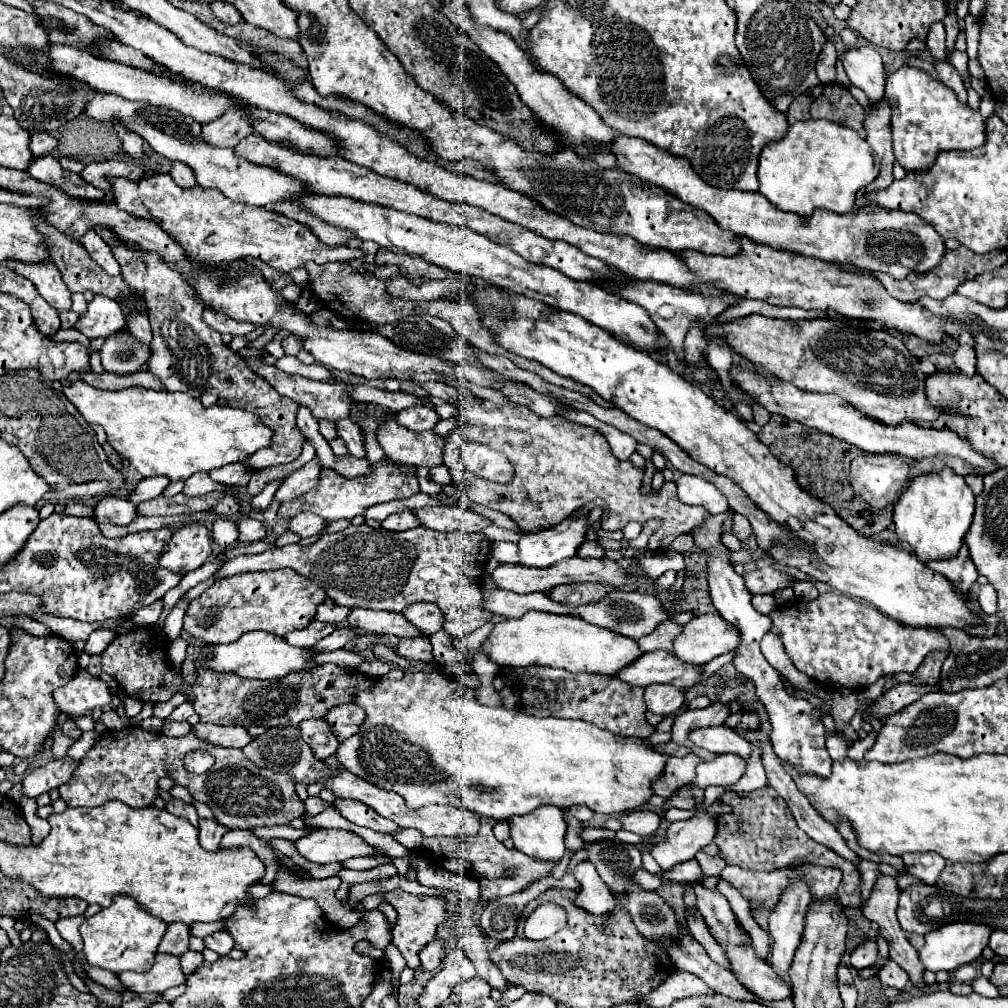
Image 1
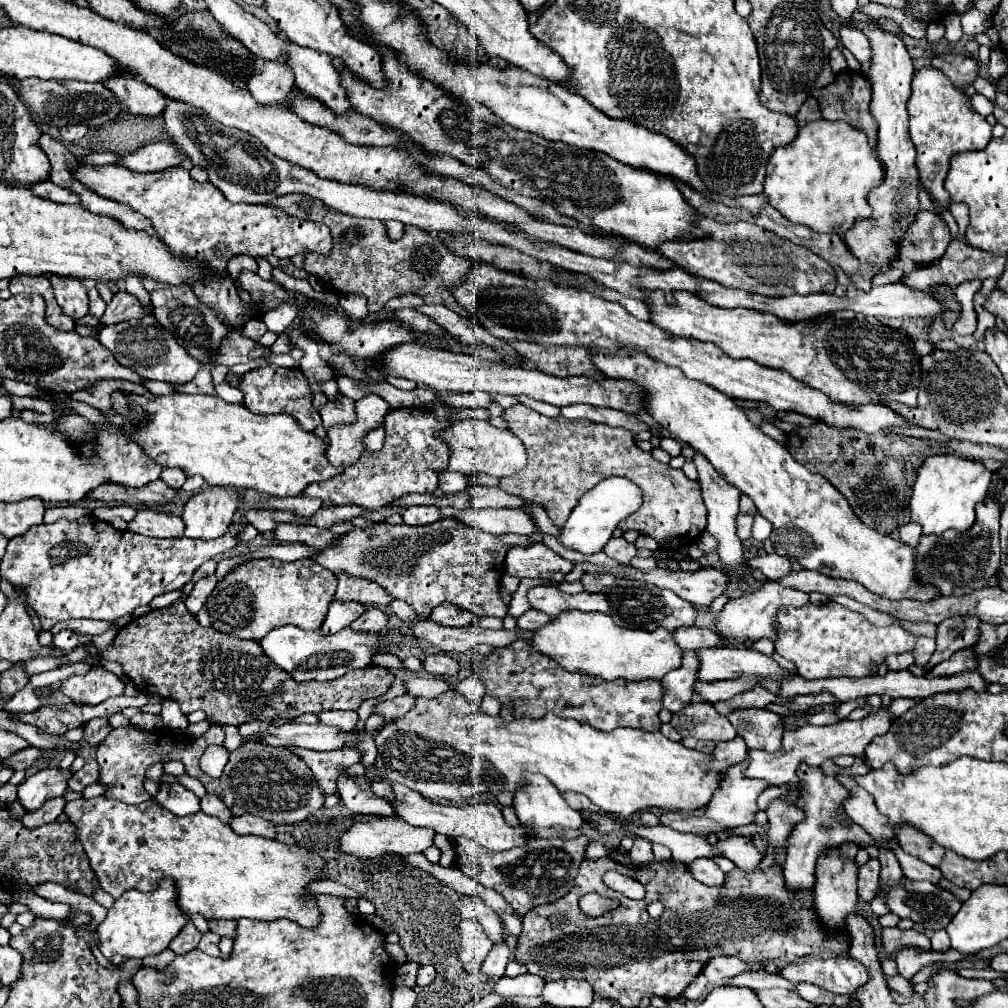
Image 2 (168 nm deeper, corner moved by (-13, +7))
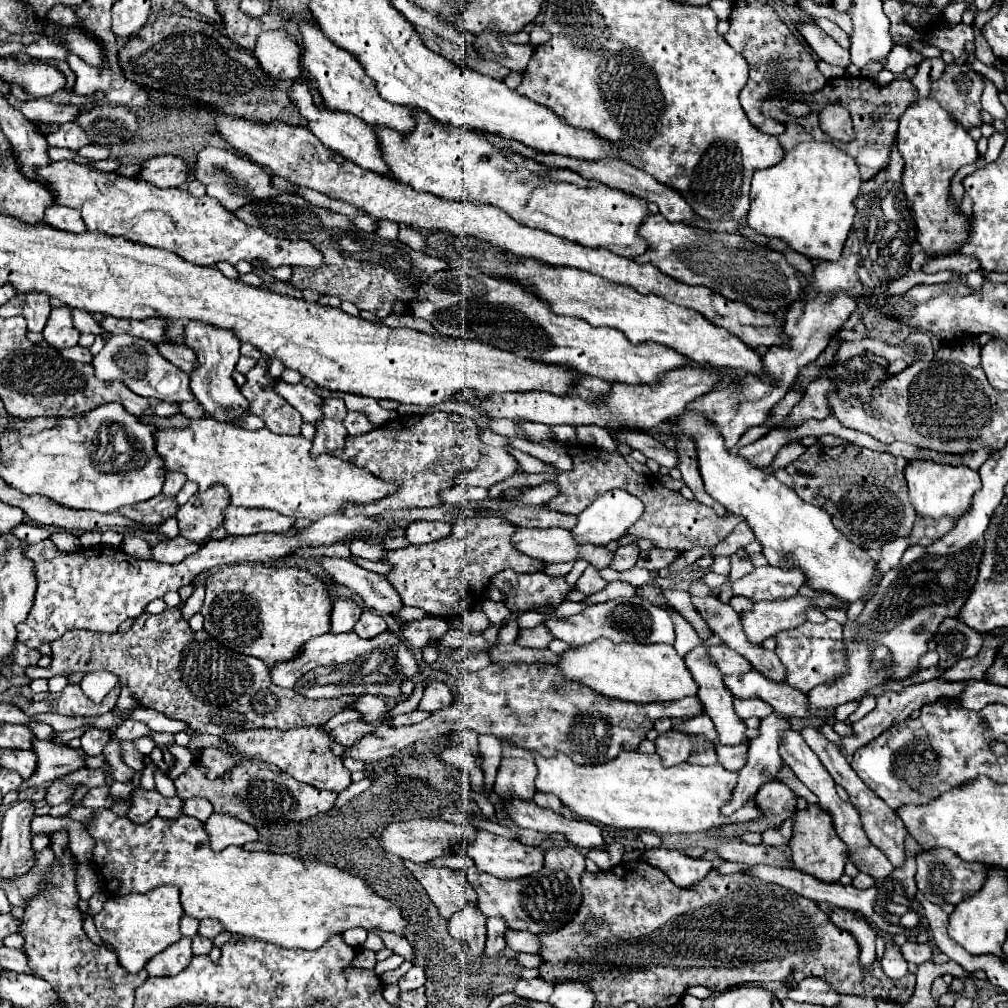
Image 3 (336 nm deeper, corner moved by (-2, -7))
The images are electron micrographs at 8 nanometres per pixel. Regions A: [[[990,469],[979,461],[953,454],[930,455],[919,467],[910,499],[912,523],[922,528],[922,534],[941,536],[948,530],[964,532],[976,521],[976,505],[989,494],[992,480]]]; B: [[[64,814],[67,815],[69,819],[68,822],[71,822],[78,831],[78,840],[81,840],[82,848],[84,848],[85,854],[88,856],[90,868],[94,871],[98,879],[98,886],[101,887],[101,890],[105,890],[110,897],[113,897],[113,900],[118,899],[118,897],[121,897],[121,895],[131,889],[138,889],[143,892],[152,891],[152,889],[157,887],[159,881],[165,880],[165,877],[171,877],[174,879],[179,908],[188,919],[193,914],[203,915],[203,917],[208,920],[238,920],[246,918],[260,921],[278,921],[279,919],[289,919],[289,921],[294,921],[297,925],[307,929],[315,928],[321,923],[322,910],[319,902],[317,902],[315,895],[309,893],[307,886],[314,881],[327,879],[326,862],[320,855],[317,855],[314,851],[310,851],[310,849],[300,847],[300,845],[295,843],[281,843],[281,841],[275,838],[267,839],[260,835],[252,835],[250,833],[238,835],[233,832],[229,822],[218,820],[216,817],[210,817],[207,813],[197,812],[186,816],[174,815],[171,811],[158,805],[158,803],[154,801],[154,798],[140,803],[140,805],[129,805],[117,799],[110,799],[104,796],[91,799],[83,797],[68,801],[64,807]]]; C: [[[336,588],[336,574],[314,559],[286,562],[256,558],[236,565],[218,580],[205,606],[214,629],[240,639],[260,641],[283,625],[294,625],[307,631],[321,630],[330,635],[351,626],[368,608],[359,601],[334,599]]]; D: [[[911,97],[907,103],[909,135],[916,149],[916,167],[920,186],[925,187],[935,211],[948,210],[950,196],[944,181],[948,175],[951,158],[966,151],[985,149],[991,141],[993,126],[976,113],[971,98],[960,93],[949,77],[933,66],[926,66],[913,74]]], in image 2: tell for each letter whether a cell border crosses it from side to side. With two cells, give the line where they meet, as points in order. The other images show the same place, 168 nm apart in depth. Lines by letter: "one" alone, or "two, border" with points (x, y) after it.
A: one
B: one
C: two, border (334, 599), (328, 605), (326, 616), (319, 627), (320, 629)
D: one

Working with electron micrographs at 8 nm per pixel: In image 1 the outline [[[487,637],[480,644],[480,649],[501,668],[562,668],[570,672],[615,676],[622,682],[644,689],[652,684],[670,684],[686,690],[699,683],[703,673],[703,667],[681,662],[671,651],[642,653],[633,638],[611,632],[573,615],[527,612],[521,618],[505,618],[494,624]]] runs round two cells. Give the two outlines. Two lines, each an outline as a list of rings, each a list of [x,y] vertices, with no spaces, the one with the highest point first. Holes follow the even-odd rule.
[[[531,611],[521,618],[505,618],[494,624],[492,632],[480,644],[482,652],[501,668],[532,666],[562,668],[570,672],[615,676],[642,655],[638,643],[573,615]]]
[[[653,650],[620,668],[615,678],[644,689],[652,684],[670,684],[686,690],[699,683],[701,673],[703,667],[681,662],[671,651]]]

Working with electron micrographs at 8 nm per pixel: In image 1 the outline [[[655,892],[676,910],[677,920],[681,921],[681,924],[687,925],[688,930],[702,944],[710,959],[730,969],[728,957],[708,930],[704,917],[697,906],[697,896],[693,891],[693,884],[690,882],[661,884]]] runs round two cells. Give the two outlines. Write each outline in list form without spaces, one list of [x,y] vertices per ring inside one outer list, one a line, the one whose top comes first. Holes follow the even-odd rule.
[[[681,883],[661,884],[660,888],[655,890],[655,892],[660,894],[660,896],[676,910],[677,920],[681,921],[681,924],[686,925],[686,915],[683,904],[684,887],[681,886]]]
[[[685,882],[681,883],[681,886],[684,887],[683,904],[688,930],[702,944],[711,960],[730,969],[728,957],[723,951],[723,948],[718,945],[710,930],[708,930],[709,928],[706,926],[704,917],[697,906],[697,896],[695,891],[693,891],[693,884]]]

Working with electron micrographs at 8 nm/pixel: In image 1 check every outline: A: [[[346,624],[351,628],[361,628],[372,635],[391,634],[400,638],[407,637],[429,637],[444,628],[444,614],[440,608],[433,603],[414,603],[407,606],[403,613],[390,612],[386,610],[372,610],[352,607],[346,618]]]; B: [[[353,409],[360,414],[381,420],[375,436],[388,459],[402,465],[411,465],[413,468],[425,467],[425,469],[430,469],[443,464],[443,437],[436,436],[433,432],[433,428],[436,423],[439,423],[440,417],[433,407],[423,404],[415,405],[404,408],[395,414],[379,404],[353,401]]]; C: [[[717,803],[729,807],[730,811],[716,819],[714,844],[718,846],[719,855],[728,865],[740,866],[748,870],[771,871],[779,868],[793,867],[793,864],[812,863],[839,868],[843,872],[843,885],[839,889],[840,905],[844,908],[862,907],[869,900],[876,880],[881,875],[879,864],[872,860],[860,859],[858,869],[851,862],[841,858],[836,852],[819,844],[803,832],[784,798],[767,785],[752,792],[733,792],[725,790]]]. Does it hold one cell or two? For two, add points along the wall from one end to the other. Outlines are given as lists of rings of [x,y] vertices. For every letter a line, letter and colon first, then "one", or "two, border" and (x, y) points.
A: two, border (403, 613), (402, 615), (423, 634)
B: two, border (396, 413), (398, 420), (404, 426), (416, 432), (428, 429), (432, 431)
C: two, border (858, 869), (857, 871), (860, 876), (860, 906)

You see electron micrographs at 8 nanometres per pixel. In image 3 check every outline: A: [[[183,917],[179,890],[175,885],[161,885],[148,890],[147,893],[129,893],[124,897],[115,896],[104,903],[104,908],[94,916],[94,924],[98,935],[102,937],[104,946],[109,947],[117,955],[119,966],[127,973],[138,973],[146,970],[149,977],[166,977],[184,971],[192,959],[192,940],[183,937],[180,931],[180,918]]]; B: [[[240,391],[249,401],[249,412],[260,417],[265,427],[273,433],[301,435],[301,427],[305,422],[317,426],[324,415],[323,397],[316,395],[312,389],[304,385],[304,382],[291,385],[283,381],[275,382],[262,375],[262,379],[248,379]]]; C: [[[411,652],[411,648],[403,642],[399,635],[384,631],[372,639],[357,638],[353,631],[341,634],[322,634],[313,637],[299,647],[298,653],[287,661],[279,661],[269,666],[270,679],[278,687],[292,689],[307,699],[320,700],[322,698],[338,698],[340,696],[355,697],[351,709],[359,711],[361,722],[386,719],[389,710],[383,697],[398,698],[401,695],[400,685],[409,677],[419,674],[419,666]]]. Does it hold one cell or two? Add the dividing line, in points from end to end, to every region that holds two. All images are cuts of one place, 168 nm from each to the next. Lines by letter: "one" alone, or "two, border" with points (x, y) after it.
A: two, border (182, 936), (158, 952), (144, 968)
B: two, border (275, 382), (274, 389), (305, 421)
C: two, border (355, 697), (367, 693), (382, 697)

